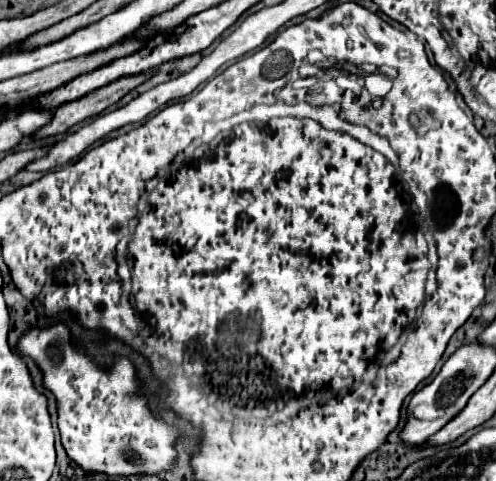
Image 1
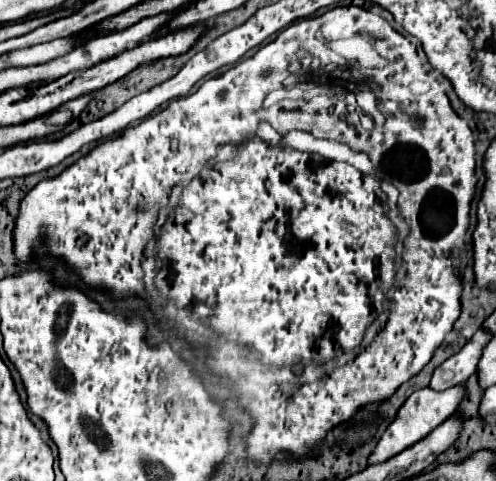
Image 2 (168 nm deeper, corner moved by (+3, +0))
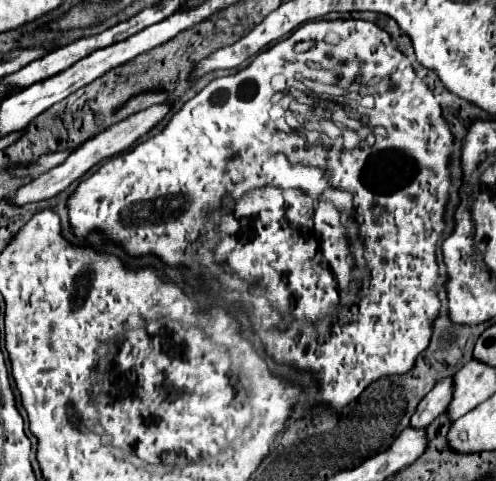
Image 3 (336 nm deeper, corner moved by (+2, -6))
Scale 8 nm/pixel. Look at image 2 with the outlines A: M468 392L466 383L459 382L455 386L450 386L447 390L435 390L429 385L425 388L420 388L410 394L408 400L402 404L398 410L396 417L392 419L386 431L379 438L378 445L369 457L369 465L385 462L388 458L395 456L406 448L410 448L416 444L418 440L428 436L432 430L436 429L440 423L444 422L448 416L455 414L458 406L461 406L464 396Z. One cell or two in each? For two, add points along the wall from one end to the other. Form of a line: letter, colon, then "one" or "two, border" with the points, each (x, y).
A: one

